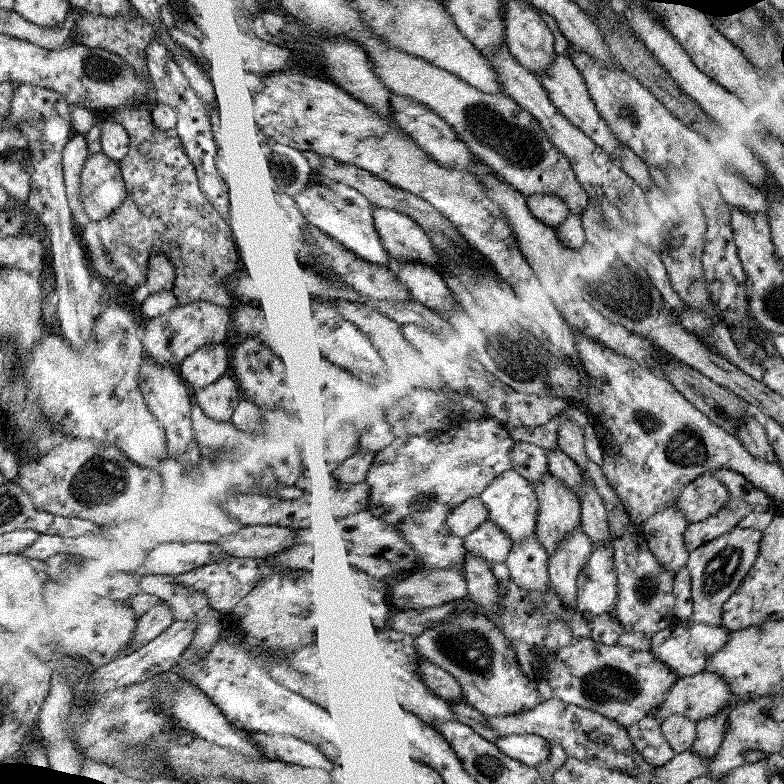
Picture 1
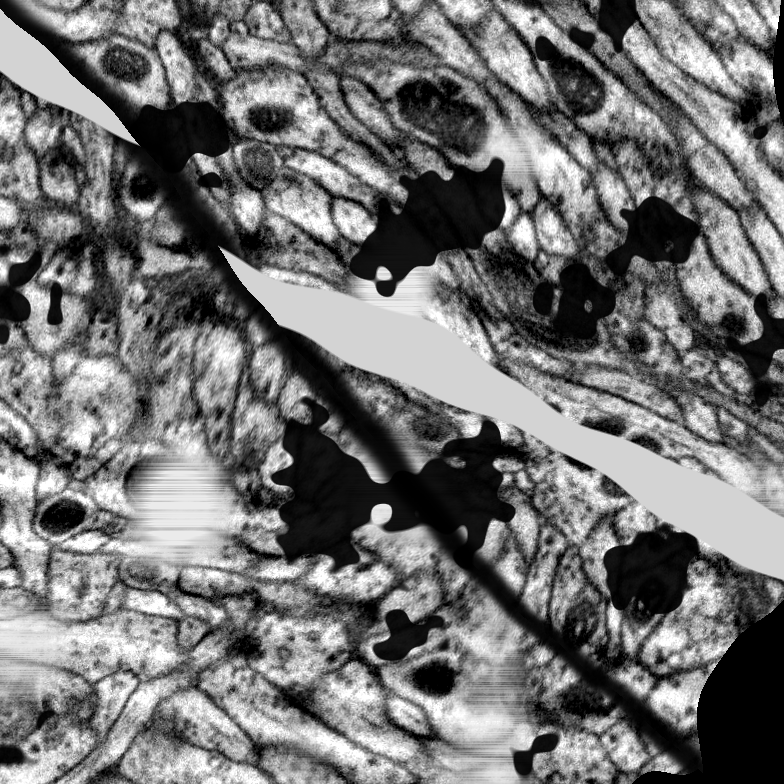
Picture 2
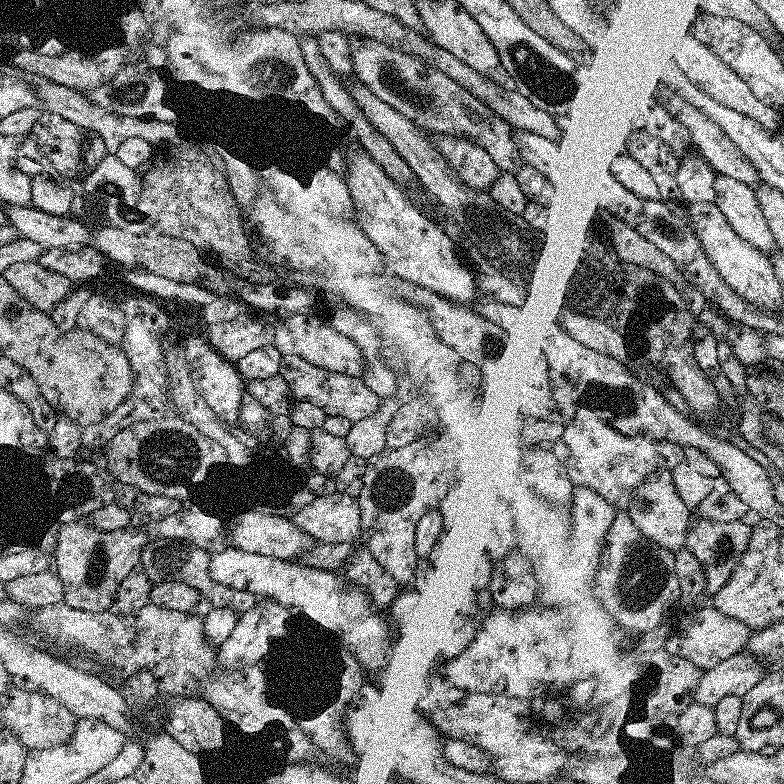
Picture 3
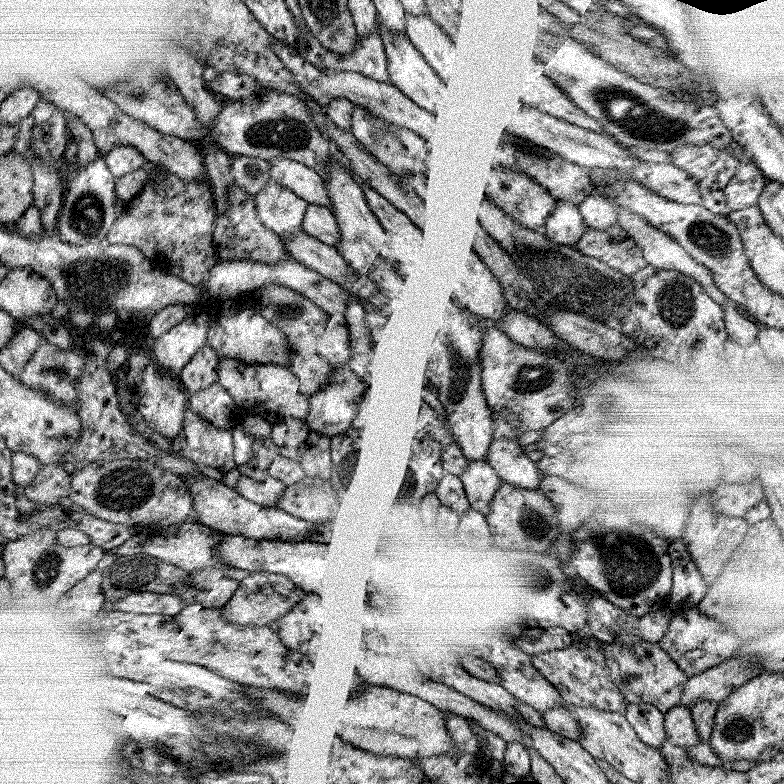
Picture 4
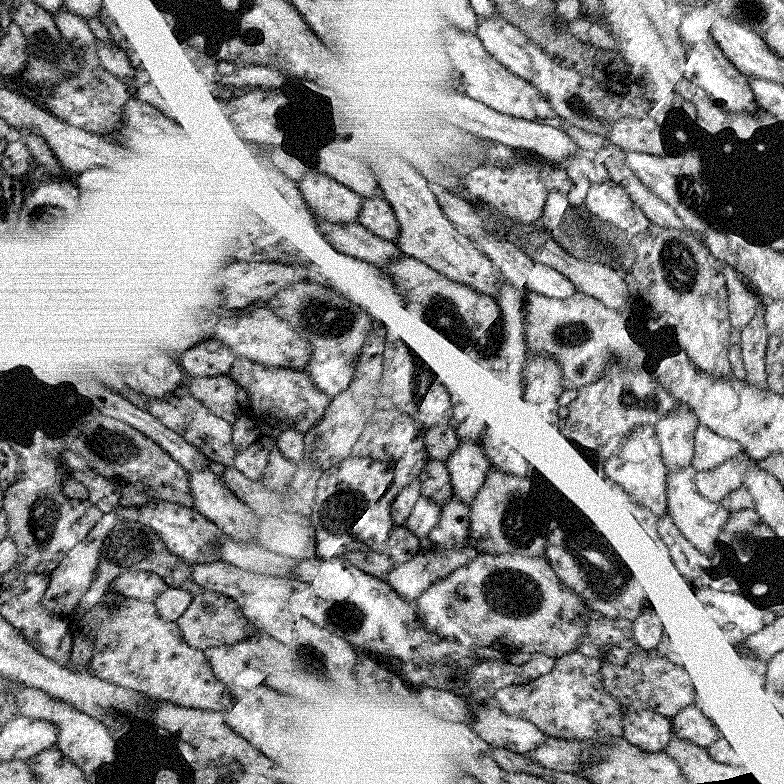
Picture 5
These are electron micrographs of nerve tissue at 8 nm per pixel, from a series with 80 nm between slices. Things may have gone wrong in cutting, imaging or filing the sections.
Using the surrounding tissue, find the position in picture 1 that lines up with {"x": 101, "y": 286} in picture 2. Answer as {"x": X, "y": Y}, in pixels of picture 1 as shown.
{"x": 50, "y": 267}

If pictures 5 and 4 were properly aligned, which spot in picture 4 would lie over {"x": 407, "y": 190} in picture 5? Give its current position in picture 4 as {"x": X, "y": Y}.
{"x": 344, "y": 191}

